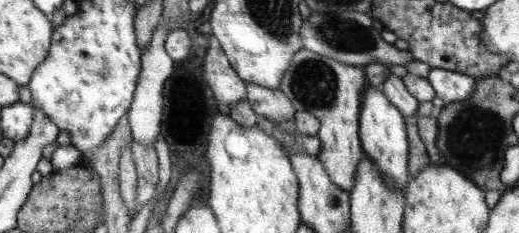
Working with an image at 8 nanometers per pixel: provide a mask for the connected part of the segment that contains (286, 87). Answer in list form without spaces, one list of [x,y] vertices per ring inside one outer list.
[[[302,47],[284,72],[279,87],[291,100],[296,112],[311,113],[319,121],[316,135],[322,147],[316,157],[323,162],[328,178],[348,193],[353,187],[355,169],[364,157],[359,138],[359,110],[366,81],[363,67],[348,65]]]

